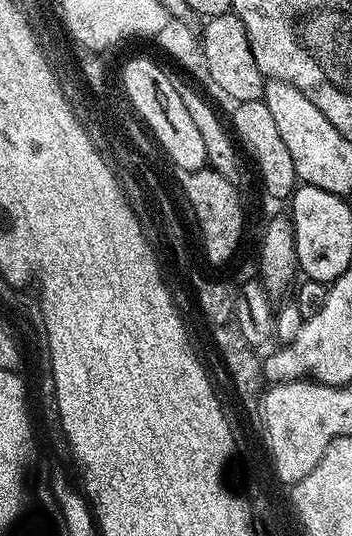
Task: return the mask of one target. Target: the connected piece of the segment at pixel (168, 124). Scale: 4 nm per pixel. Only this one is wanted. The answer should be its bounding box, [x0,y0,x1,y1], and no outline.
[120,58,207,172]

